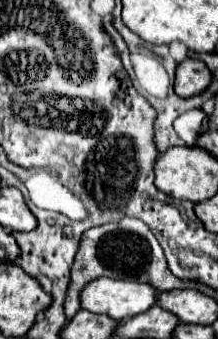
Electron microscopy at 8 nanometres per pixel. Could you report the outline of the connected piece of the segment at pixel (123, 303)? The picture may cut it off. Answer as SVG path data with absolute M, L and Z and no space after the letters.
M113 278L91 280L81 290L81 308L105 314L113 320L127 320L155 304L157 292L149 284L123 282Z

